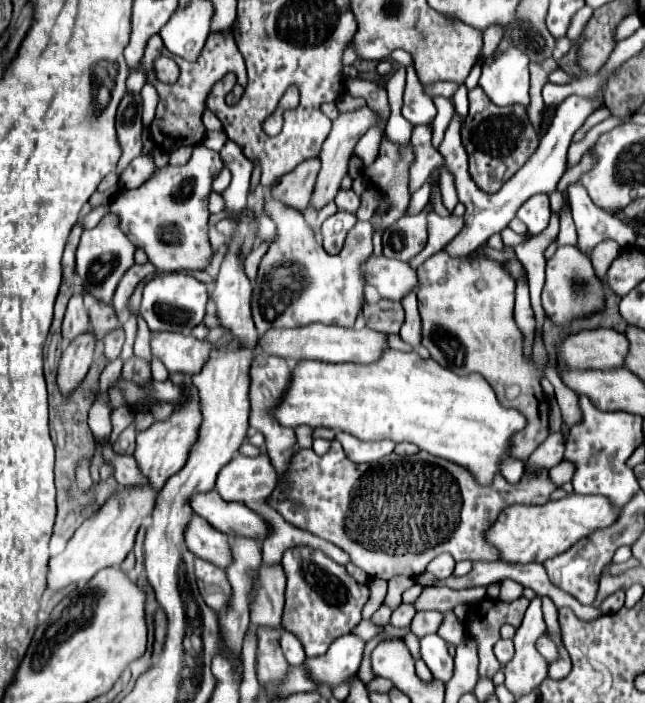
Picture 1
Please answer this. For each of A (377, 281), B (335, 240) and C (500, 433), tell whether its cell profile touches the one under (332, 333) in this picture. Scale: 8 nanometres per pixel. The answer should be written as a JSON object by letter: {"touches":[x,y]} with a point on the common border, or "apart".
{"A":"apart","B":"apart","C":{"touches":[344,362]}}

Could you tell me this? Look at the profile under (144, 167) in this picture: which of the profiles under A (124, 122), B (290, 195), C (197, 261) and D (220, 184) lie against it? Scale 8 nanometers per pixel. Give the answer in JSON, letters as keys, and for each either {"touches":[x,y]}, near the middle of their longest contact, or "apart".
{"A":{"touches":[128,164]},"B":"apart","C":{"touches":[141,184]},"D":"apart"}

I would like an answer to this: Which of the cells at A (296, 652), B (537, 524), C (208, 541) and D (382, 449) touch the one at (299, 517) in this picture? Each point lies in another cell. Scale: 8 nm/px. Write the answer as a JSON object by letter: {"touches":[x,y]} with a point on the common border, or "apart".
{"A":"apart","B":{"touches":[498,517]},"C":"apart","D":{"touches":[353,460]}}

